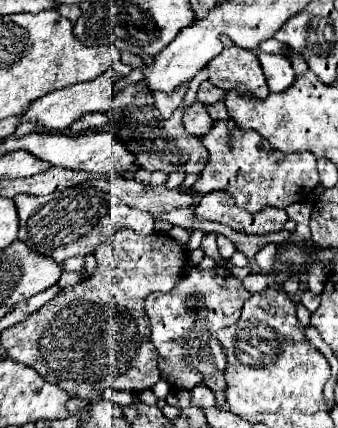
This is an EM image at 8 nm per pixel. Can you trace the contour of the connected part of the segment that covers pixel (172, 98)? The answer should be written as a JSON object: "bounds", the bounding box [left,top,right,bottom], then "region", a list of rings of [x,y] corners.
{"bounds":[154,84,188,118],"region":[[[180,84],[180,88],[176,88],[176,92],[172,94],[164,94],[164,92],[154,92],[154,106],[160,112],[162,118],[170,118],[172,112],[180,106],[184,94],[186,94],[188,84]]]}

